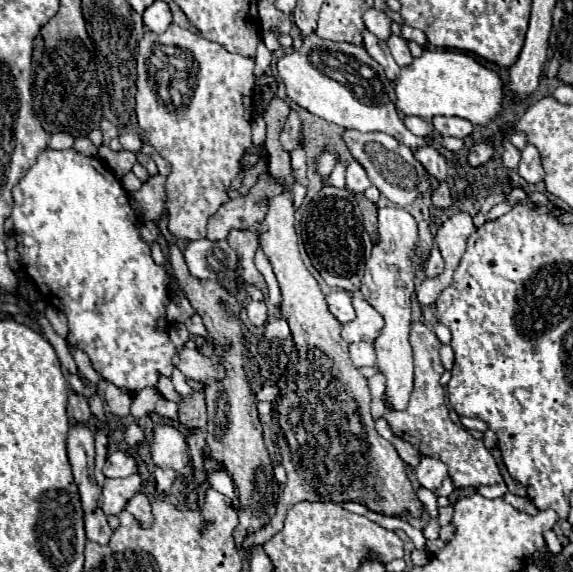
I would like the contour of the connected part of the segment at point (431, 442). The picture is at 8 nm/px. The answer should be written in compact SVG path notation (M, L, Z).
M414 322L410 328L410 346L414 350L414 390L408 408L394 410L388 406L386 398L382 398L386 404L382 418L388 422L392 434L412 444L422 456L440 458L450 468L450 478L456 490L466 486L480 488L500 484L502 474L498 470L494 456L490 454L490 450L486 450L484 442L476 440L464 426L456 426L448 416L448 408L444 402L444 388L440 386L440 376L444 372L444 366L440 364L438 358L438 350L442 346L440 340L424 322Z

